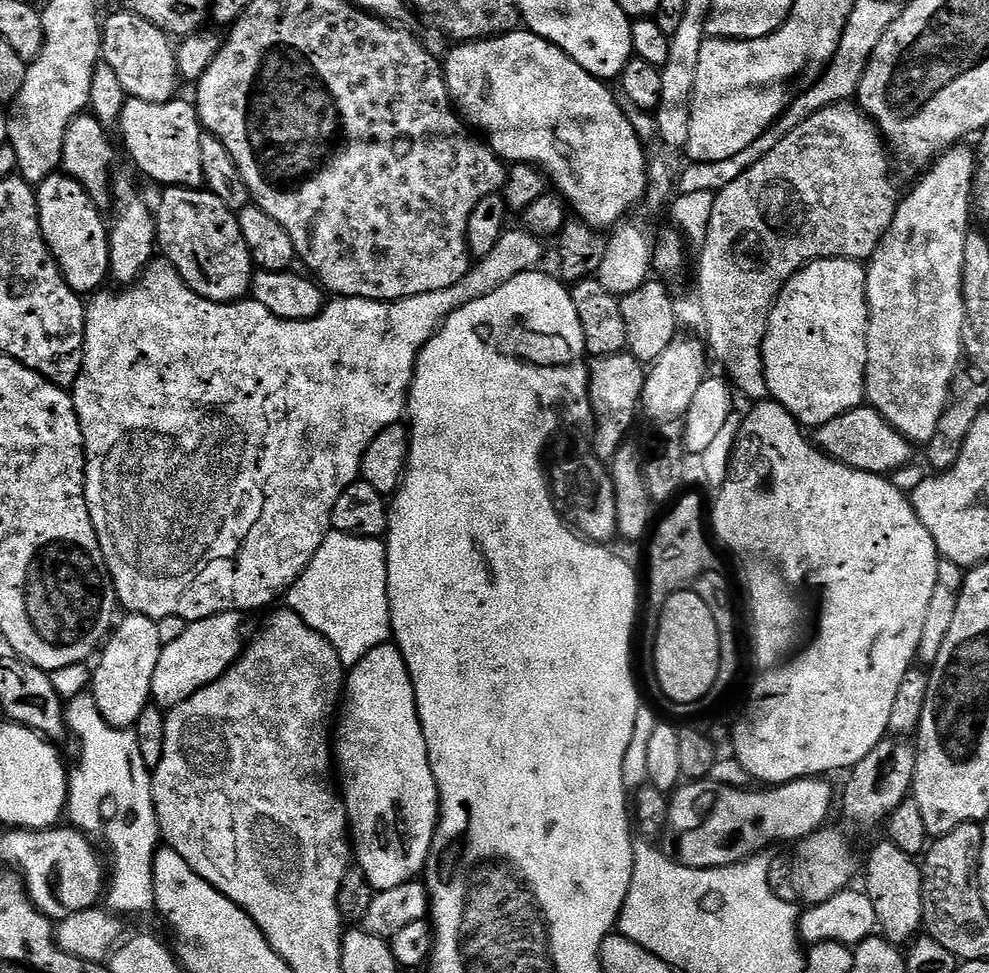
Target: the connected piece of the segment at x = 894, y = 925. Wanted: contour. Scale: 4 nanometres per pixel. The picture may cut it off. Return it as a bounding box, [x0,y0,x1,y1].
[862,838,924,946]

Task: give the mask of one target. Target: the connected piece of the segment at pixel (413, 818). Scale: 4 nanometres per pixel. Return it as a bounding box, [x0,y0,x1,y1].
[334,643,440,892]

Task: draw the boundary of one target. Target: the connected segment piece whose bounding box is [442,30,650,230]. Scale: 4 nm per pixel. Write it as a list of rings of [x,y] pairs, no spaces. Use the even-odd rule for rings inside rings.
[[[517,30],[508,32],[504,36],[494,36],[471,42],[460,42],[455,47],[456,49],[448,57],[443,57],[442,60],[444,80],[448,83],[448,94],[452,97],[453,105],[458,109],[461,117],[477,133],[482,134],[483,139],[487,141],[492,151],[501,160],[511,162],[512,164],[535,164],[548,177],[551,187],[564,197],[569,209],[584,223],[597,230],[611,230],[615,228],[617,224],[621,223],[631,213],[628,211],[639,200],[641,203],[645,199],[648,190],[648,166],[650,163],[649,157],[644,157],[645,141],[638,138],[634,126],[630,126],[626,114],[620,108],[620,100],[617,93],[615,91],[612,93],[608,89],[611,87],[605,81],[590,75],[586,70],[582,70],[582,66],[578,66],[578,62],[570,59],[556,44],[551,44],[550,41],[544,40],[527,30]]]

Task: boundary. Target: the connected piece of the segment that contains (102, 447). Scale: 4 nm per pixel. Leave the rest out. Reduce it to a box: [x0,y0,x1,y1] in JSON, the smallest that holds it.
[70,226,546,622]

